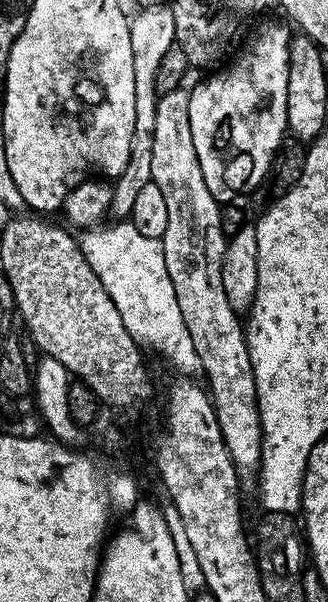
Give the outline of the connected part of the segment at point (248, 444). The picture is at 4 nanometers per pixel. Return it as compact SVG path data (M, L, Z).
M178 88L158 97L155 132L151 144L151 176L159 192L163 192L167 203L167 232L160 238L163 256L167 260L167 276L171 276L183 324L187 324L187 332L191 332L191 344L195 344L197 359L201 361L200 373L205 374L204 381L217 410L219 428L223 432L227 452L231 452L231 460L237 469L238 478L242 483L249 484L252 478L254 481L258 477L261 468L261 417L257 411L255 376L239 315L231 308L223 292L223 252L227 237L221 227L222 207L211 196L203 180L203 168L199 168L199 156L195 156L195 140L191 136L189 119L188 89Z

